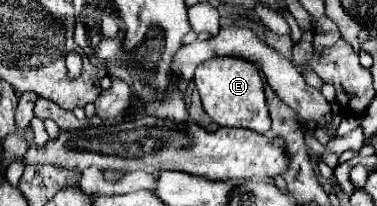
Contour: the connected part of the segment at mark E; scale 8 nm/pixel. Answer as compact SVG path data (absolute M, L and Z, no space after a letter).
M212 57L196 67L194 83L202 97L204 111L220 127L244 127L256 133L266 133L270 129L264 81L256 63L240 57Z

